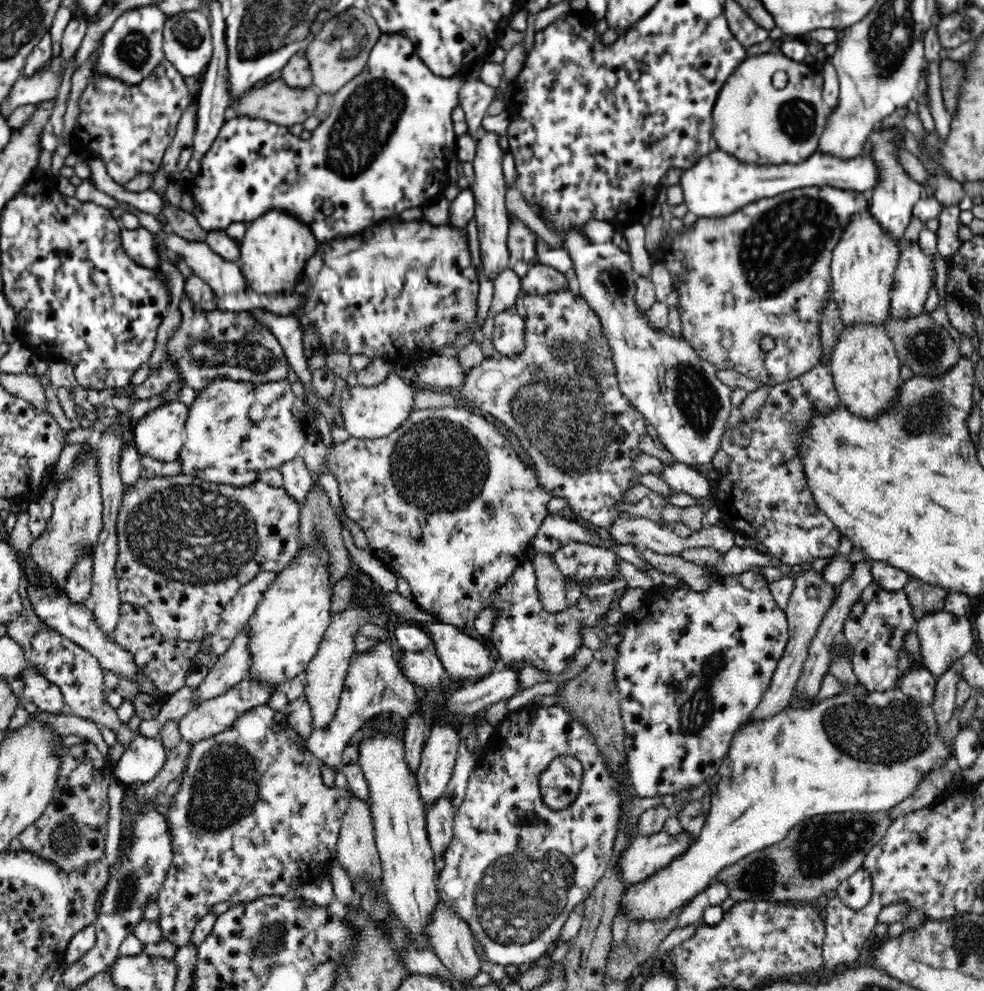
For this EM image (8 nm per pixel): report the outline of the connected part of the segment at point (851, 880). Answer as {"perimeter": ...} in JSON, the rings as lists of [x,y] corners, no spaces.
{"perimeter":[[[861,867],[858,872],[854,872],[839,884],[835,890],[836,896],[851,912],[860,910],[870,902],[872,896],[871,880],[870,872]]]}

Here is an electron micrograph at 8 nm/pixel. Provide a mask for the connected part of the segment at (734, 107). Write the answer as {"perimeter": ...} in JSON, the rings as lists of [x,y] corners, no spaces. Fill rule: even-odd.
{"perimeter":[[[766,47],[748,54],[747,58],[736,65],[735,71],[728,75],[722,85],[716,104],[714,104],[713,119],[713,145],[731,156],[747,164],[770,166],[770,164],[798,164],[812,154],[819,152],[818,142],[828,124],[828,112],[823,108],[823,89],[814,85],[814,73],[810,66],[804,62],[789,59],[782,52],[772,53]],[[776,72],[786,72],[787,85],[778,89],[772,83],[772,76]]]}

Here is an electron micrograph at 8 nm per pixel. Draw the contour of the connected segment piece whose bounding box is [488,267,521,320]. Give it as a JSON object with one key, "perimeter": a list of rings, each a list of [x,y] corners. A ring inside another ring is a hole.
{"perimeter":[[[506,267],[501,273],[498,273],[493,283],[494,294],[488,315],[489,320],[506,308],[514,307],[521,291],[521,279],[511,267]]]}

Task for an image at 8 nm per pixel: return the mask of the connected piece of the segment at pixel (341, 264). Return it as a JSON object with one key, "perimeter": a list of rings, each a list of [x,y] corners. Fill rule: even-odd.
{"perimeter":[[[391,217],[343,240],[318,245],[314,257],[306,260],[298,284],[292,290],[274,295],[302,295],[304,304],[292,315],[300,317],[302,332],[310,326],[320,335],[320,354],[384,357],[395,368],[416,365],[420,358],[434,355],[440,347],[454,347],[457,334],[465,331],[471,322],[477,322],[478,291],[479,274],[472,265],[466,228],[458,230],[448,224],[432,226],[423,218],[400,221]]]}

